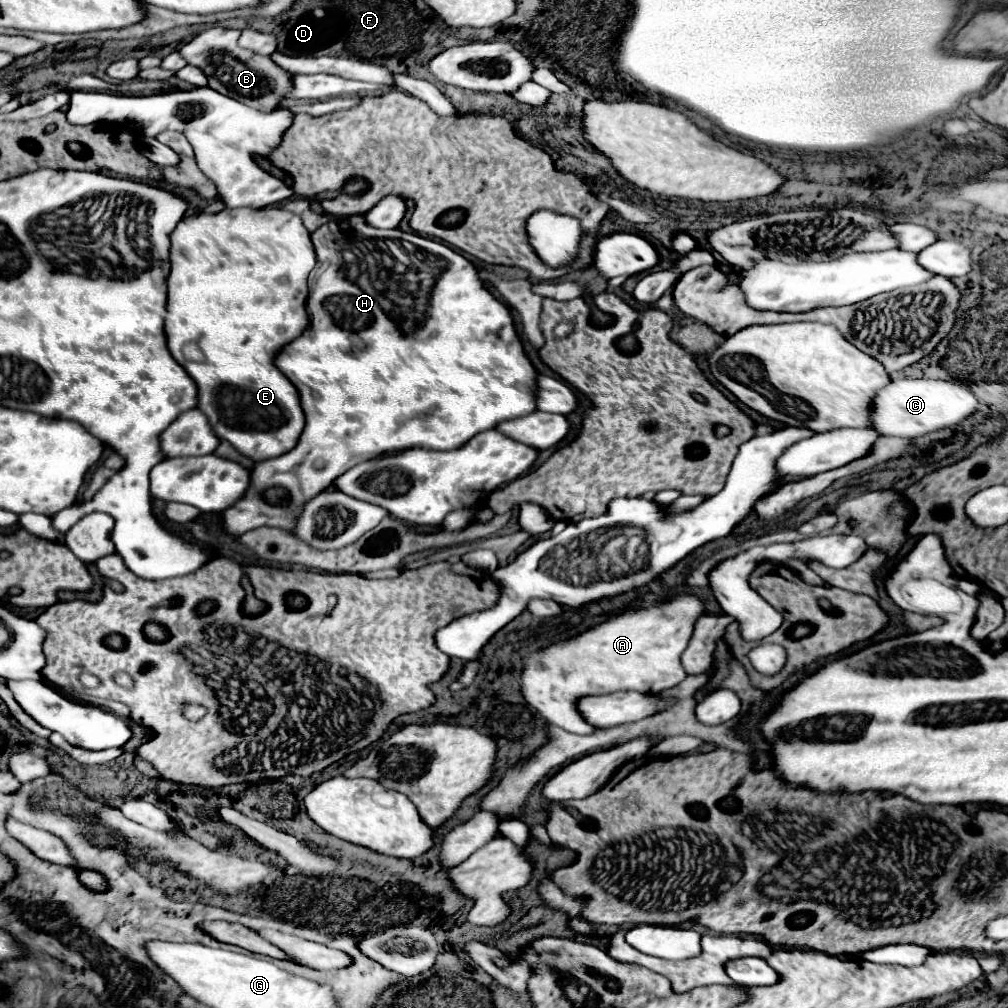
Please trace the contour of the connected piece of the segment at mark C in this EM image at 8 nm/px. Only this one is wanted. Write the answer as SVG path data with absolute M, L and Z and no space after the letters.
M895 380L873 402L873 428L887 436L919 438L941 428L961 424L979 410L977 396L957 380Z

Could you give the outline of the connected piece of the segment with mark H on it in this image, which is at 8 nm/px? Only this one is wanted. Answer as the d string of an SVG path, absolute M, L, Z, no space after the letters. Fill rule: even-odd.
M327 222L317 232L313 232L313 244L315 244L315 250L317 250L317 266L315 266L313 274L309 276L309 292L311 294L307 298L307 314L309 314L311 324L307 326L307 330L297 340L293 340L289 346L285 346L275 358L275 366L299 390L301 406L305 410L307 424L305 424L305 430L303 430L303 434L301 434L301 438L299 438L299 442L293 450L289 450L287 454L283 454L279 458L255 464L249 490L243 494L243 498L239 498L233 506L229 506L223 512L221 528L229 536L241 536L241 534L245 534L253 528L259 528L259 526L279 526L279 528L291 532L293 518L295 518L295 514L299 512L299 508L303 506L305 500L315 498L319 492L327 490L341 474L345 474L347 470L351 470L353 466L357 466L357 464L361 464L369 458L377 458L377 456L391 454L391 452L401 452L401 450L407 450L407 448L457 450L457 448L465 446L465 442L469 442L473 436L477 436L485 430L495 430L505 420L515 420L515 418L521 418L521 416L537 410L537 402L535 402L537 372L535 372L531 360L525 354L521 338L515 332L515 322L513 322L511 310L509 310L507 304L499 302L483 286L477 268L465 256L451 250L443 242L435 242L431 238L423 238L419 234L413 234L413 232L401 232L397 228L395 230L379 230L379 228L373 228L365 222L357 222L357 226L351 226L349 230L345 230L345 234L341 232L341 228L337 224ZM273 486L289 488L291 498L293 498L289 508L265 504L265 498L261 494L267 488L273 488Z

